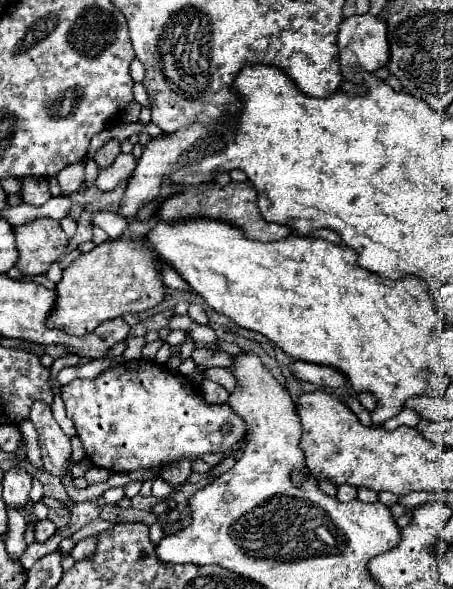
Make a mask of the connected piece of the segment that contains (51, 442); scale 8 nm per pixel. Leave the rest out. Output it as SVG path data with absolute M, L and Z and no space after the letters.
M34 401L30 409L30 419L34 427L38 429L40 437L40 449L42 449L42 461L44 469L52 475L62 475L64 465L70 459L70 437L64 435L60 425L56 423L52 409L44 401Z

